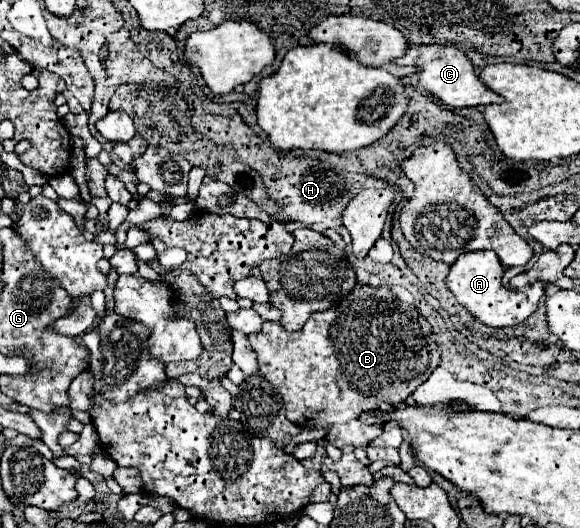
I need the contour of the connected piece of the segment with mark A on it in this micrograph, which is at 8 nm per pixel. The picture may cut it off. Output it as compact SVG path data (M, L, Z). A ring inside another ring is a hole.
M494 250L464 252L462 256L458 256L454 266L450 268L446 284L454 292L456 300L462 306L466 306L484 324L494 328L516 326L536 312L542 296L546 294L546 284L534 282L532 286L526 286L524 290L510 290L502 286L502 274L504 274L504 268Z

